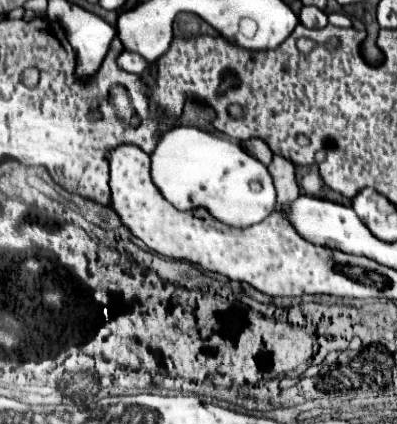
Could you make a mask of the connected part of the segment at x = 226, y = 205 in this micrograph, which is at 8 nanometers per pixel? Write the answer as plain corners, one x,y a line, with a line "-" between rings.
177,126
165,134
151,154
151,174
165,200
177,210
207,208
217,220
245,228
263,222
277,206
277,194
267,168
237,142
201,128

